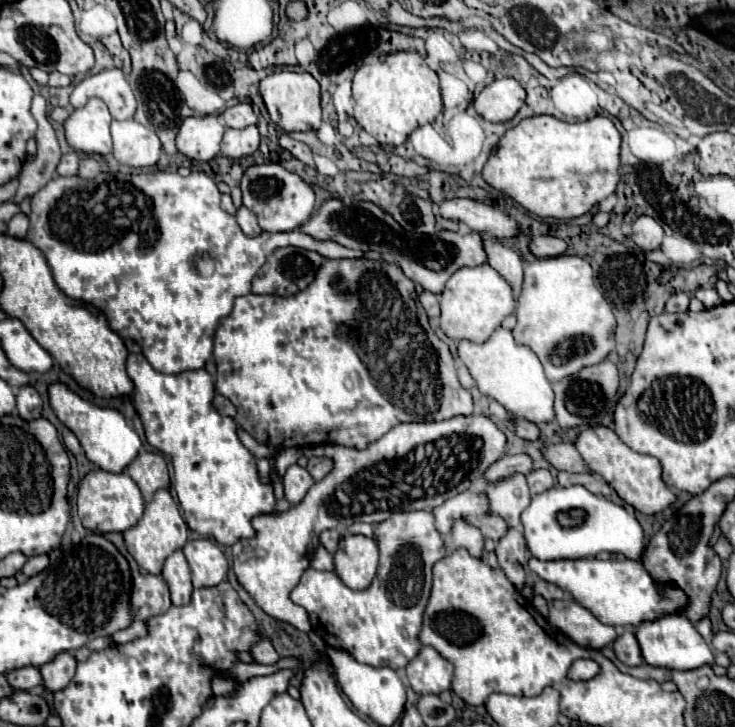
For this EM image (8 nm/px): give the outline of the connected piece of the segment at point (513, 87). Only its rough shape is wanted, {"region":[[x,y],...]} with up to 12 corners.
{"region":[[512,77],[486,85],[474,107],[486,121],[506,123],[526,91]]}

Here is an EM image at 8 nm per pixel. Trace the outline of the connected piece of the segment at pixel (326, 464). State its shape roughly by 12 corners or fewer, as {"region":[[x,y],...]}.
{"region":[[326,457],[308,459],[306,469],[320,481],[332,469]]}

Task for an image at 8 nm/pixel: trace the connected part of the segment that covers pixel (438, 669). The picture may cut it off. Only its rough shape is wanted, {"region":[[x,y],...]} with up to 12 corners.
{"region":[[432,647],[406,665],[418,695],[450,689],[452,665]]}

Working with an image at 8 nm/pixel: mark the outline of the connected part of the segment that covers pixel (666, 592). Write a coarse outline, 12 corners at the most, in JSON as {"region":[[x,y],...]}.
{"region":[[532,557],[608,625],[680,613],[684,591],[640,561]]}

